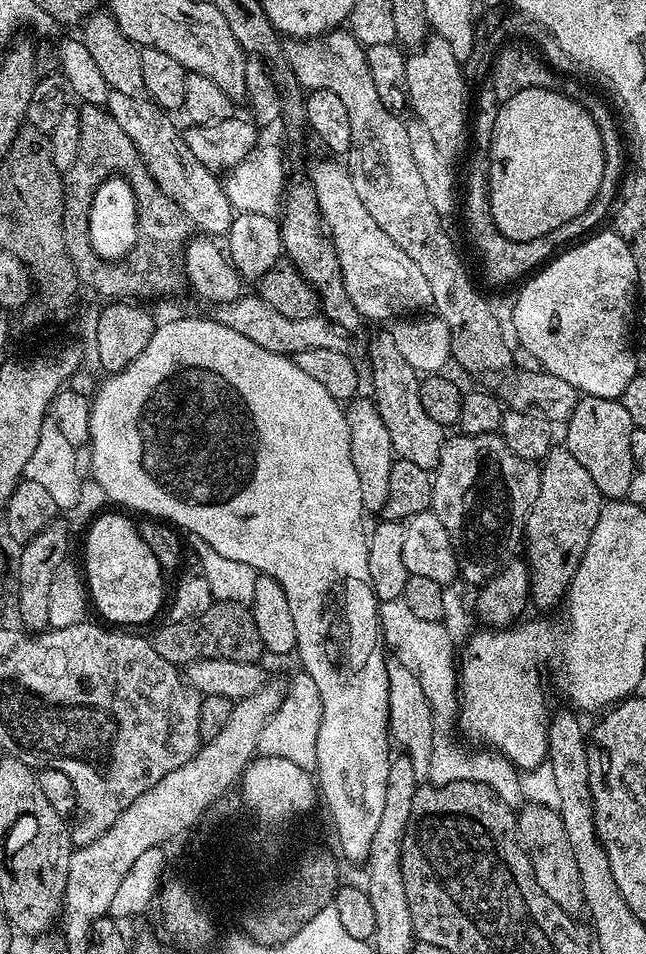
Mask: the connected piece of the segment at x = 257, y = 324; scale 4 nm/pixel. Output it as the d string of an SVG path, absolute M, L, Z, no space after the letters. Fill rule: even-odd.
M241 294L234 302L215 305L214 318L222 326L230 326L230 330L238 330L238 334L250 338L262 350L277 352L283 356L294 357L296 353L312 350L315 347L328 347L330 350L345 351L345 333L337 328L331 320L317 314L310 318L286 318L286 314L278 314L274 306L270 306L259 294Z

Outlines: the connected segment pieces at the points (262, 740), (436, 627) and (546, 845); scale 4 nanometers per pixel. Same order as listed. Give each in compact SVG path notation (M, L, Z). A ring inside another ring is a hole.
M302 670L289 682L282 706L259 735L257 753L262 756L285 758L304 771L315 769L317 762L318 729L321 726L322 700L314 680Z
M403 598L383 601L379 609L380 633L384 636L387 651L418 678L418 683L426 694L426 701L430 704L435 735L442 738L458 724L460 677L457 645L453 644L441 621L426 622L426 618L417 618Z
M525 803L519 809L516 818L516 835L525 852L532 859L534 878L538 878L538 886L562 910L569 914L576 914L584 908L582 894L582 878L578 870L578 858L574 858L574 846L566 834L566 826L562 822L559 811L547 808L541 804Z

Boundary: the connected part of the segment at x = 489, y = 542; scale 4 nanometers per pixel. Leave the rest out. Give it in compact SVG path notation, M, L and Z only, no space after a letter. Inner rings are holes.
M491 432L445 439L439 462L434 469L432 479L432 501L430 510L446 526L458 557L458 576L473 586L481 586L494 578L510 560L517 555L516 547L521 547L524 539L524 521L538 498L541 469L531 460L518 458L510 446L506 446L504 437Z

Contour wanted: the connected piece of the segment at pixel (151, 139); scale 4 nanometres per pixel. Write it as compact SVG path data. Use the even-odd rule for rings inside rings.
M109 91L106 107L114 118L114 122L118 122L118 126L122 126L122 130L126 130L130 142L134 142L141 160L148 165L148 172L156 179L160 189L187 214L189 225L196 227L197 224L201 233L212 238L227 237L234 215L230 198L226 198L224 185L217 173L213 169L202 166L202 162L198 162L198 158L194 158L194 154L190 154L190 146L186 146L181 129L179 127L176 129L175 122L171 120L173 117L159 105L153 103L151 99L129 98L127 94L118 94L114 91Z

